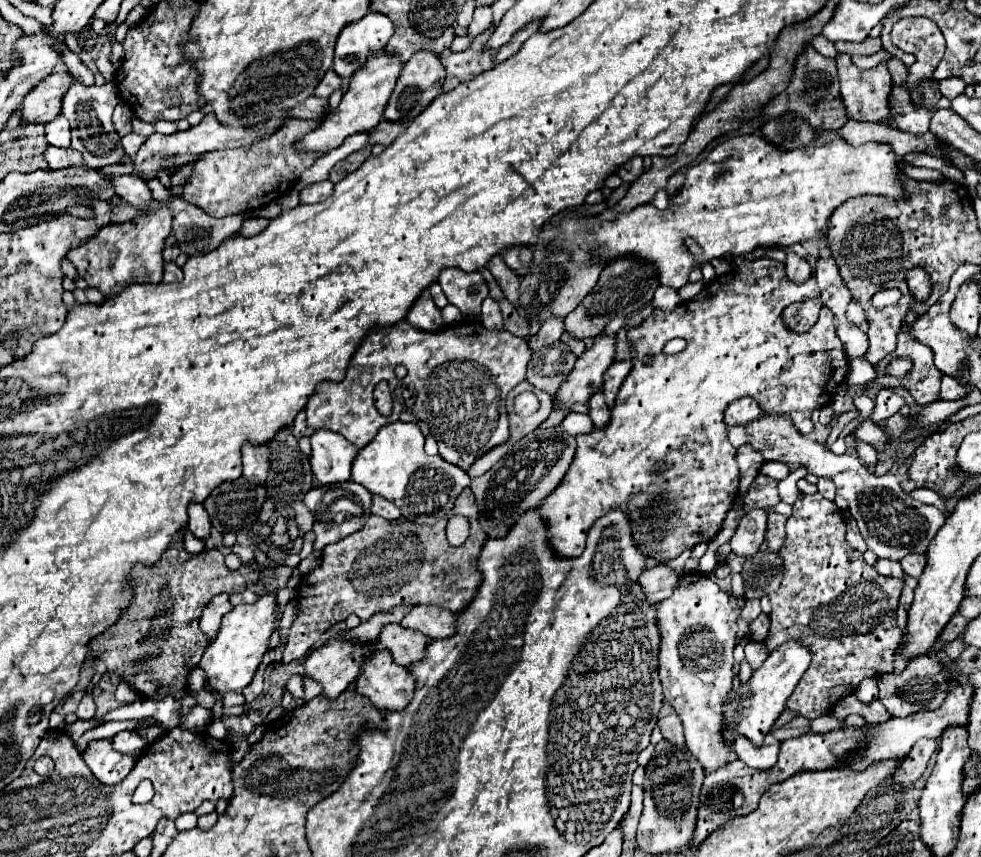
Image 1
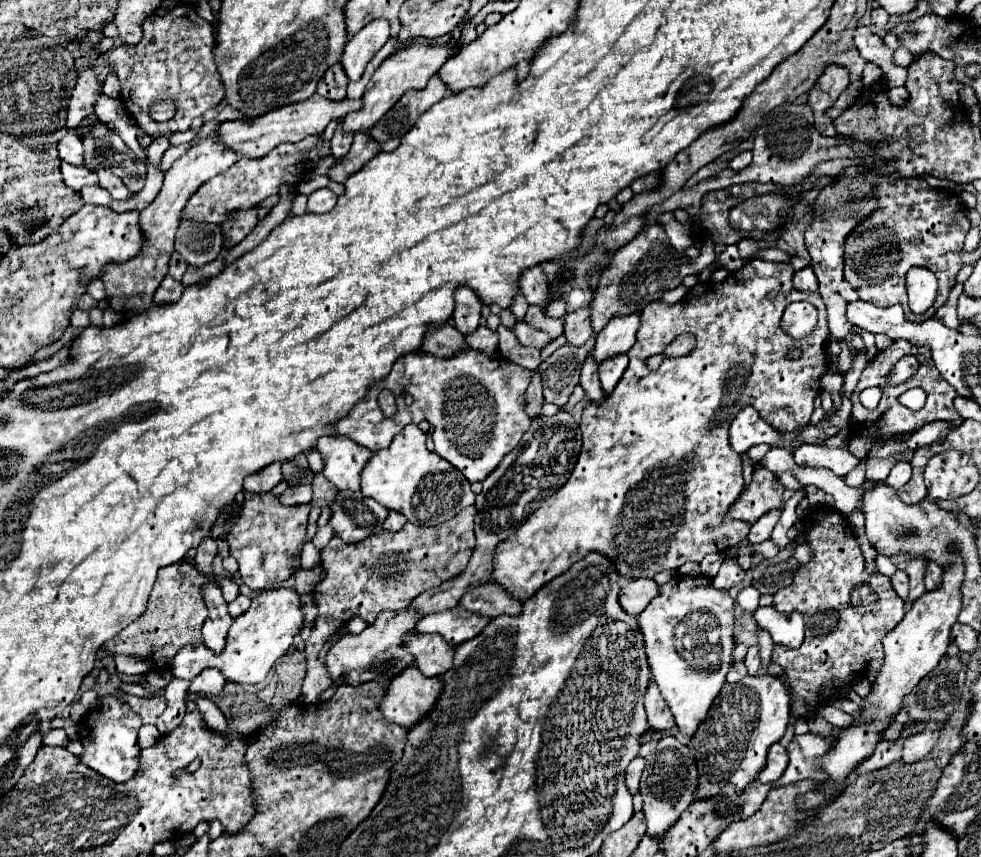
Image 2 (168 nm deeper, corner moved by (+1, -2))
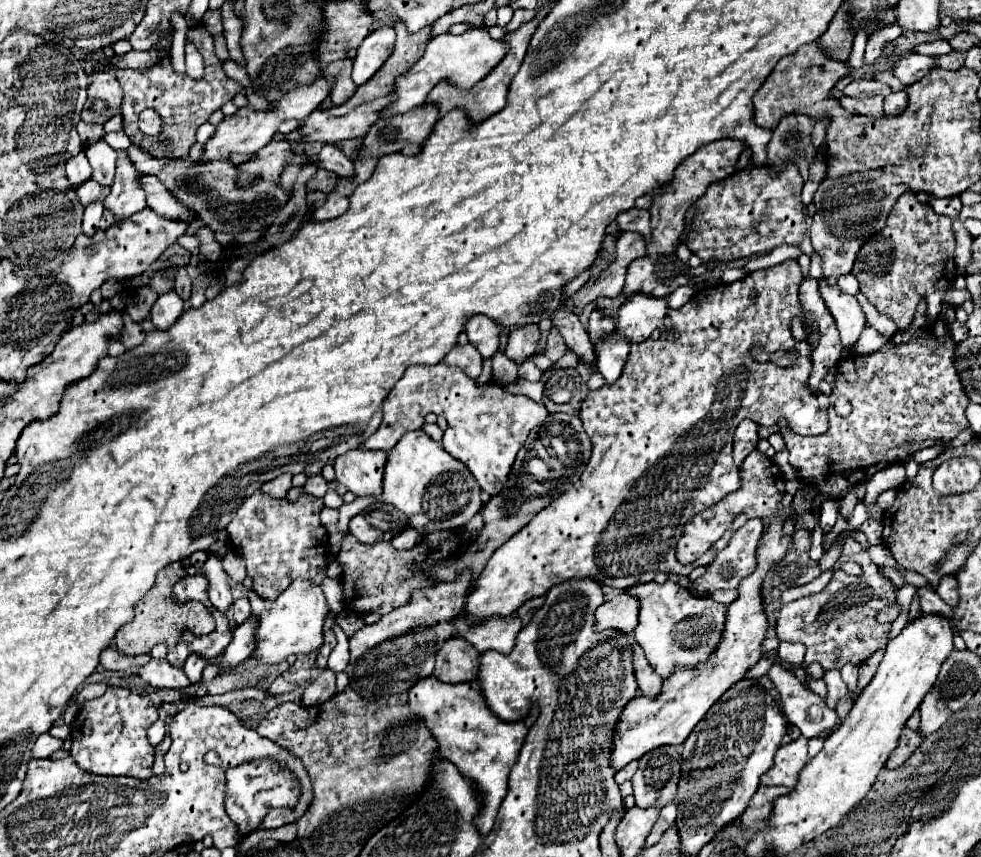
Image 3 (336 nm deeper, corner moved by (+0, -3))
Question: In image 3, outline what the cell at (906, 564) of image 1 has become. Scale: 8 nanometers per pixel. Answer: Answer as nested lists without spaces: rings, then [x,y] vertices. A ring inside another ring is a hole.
[[[944,577],[940,581],[940,585],[936,587],[936,593],[950,605],[956,607],[958,605],[958,581],[954,577]]]

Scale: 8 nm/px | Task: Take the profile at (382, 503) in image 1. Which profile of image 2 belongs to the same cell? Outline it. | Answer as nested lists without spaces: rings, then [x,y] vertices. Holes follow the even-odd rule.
[[[389,510],[389,518],[385,518],[385,530],[391,530],[391,532],[397,532],[403,528],[403,524],[407,522],[407,518],[401,514],[401,512],[395,512],[395,510]]]

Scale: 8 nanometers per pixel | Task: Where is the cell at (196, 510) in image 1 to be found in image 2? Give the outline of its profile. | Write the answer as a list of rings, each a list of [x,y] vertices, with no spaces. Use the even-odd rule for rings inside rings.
[[[209,536],[209,538],[203,538],[201,540],[201,546],[197,546],[197,556],[195,556],[195,564],[197,564],[197,570],[203,572],[203,574],[213,574],[211,570],[211,562],[213,562],[213,556],[217,552],[217,544],[215,540]]]

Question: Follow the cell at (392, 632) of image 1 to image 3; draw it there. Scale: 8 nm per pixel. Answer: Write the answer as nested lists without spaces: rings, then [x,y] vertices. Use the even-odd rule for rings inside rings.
[[[462,637],[448,639],[436,655],[434,677],[438,677],[444,683],[466,683],[472,681],[474,675],[478,675],[478,651],[474,651],[474,647],[470,647],[470,643],[466,643],[466,639]]]

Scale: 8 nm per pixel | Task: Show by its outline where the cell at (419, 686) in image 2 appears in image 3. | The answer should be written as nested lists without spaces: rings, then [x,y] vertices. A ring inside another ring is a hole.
[[[436,677],[418,681],[408,695],[408,707],[420,715],[426,727],[436,735],[442,757],[450,763],[456,763],[458,771],[462,771],[462,775],[466,775],[466,779],[478,787],[478,795],[482,795],[482,809],[478,811],[474,825],[478,831],[482,831],[482,835],[486,835],[486,831],[494,827],[498,807],[508,791],[510,769],[518,759],[530,727],[534,725],[538,707],[534,707],[534,711],[530,711],[522,723],[502,723],[502,719],[490,715],[490,709],[486,703],[482,703],[482,695],[478,695],[478,683],[472,681],[450,685],[438,681]]]

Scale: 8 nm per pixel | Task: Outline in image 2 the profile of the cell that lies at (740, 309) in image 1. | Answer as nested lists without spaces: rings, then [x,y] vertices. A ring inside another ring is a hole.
[[[755,258],[751,262],[747,262],[741,270],[731,272],[727,276],[725,282],[699,282],[697,286],[693,286],[683,300],[679,300],[677,304],[665,304],[661,300],[649,304],[643,312],[641,312],[641,326],[637,330],[637,340],[633,344],[633,348],[629,350],[629,366],[623,374],[623,378],[619,380],[619,384],[615,386],[615,390],[611,394],[607,394],[603,404],[591,404],[587,402],[585,410],[583,410],[583,418],[581,418],[581,434],[583,434],[583,446],[581,446],[581,454],[577,458],[577,464],[569,476],[569,480],[565,482],[565,486],[559,488],[559,492],[555,492],[553,496],[549,496],[545,502],[541,502],[541,506],[525,520],[525,524],[521,528],[517,528],[515,534],[511,534],[505,542],[501,542],[501,546],[497,546],[495,550],[495,568],[491,578],[505,586],[505,590],[519,600],[529,598],[531,594],[535,594],[541,586],[545,586],[547,582],[551,582],[553,578],[557,578],[559,574],[567,572],[575,562],[579,562],[587,552],[597,550],[605,556],[609,556],[615,562],[615,568],[619,570],[619,574],[629,576],[629,578],[653,578],[657,572],[661,570],[677,570],[679,566],[683,566],[689,560],[701,562],[705,554],[711,552],[723,552],[725,548],[737,544],[739,540],[743,540],[749,532],[749,528],[721,528],[723,522],[729,516],[729,510],[733,508],[733,504],[737,502],[737,498],[741,496],[745,484],[743,484],[743,456],[733,452],[733,448],[729,446],[729,424],[733,422],[735,414],[745,408],[745,406],[753,406],[773,428],[777,428],[779,432],[797,432],[801,428],[805,428],[809,424],[809,416],[813,410],[813,400],[819,396],[821,392],[821,376],[825,374],[825,370],[831,368],[829,362],[829,354],[827,354],[827,344],[829,344],[829,328],[827,328],[827,310],[825,304],[821,300],[819,294],[801,294],[801,291],[794,289],[792,277],[795,270],[786,263],[767,262],[761,258]],[[805,300],[811,302],[817,310],[819,310],[819,322],[817,328],[803,340],[793,340],[787,334],[783,334],[779,320],[789,302],[798,302]],[[679,334],[693,334],[695,336],[695,348],[679,358],[671,358],[665,356],[665,360],[661,362],[659,370],[649,372],[645,368],[645,358],[653,356],[653,354],[663,354],[665,348],[679,336]],[[793,348],[801,350],[799,358],[791,358],[789,352]]]

